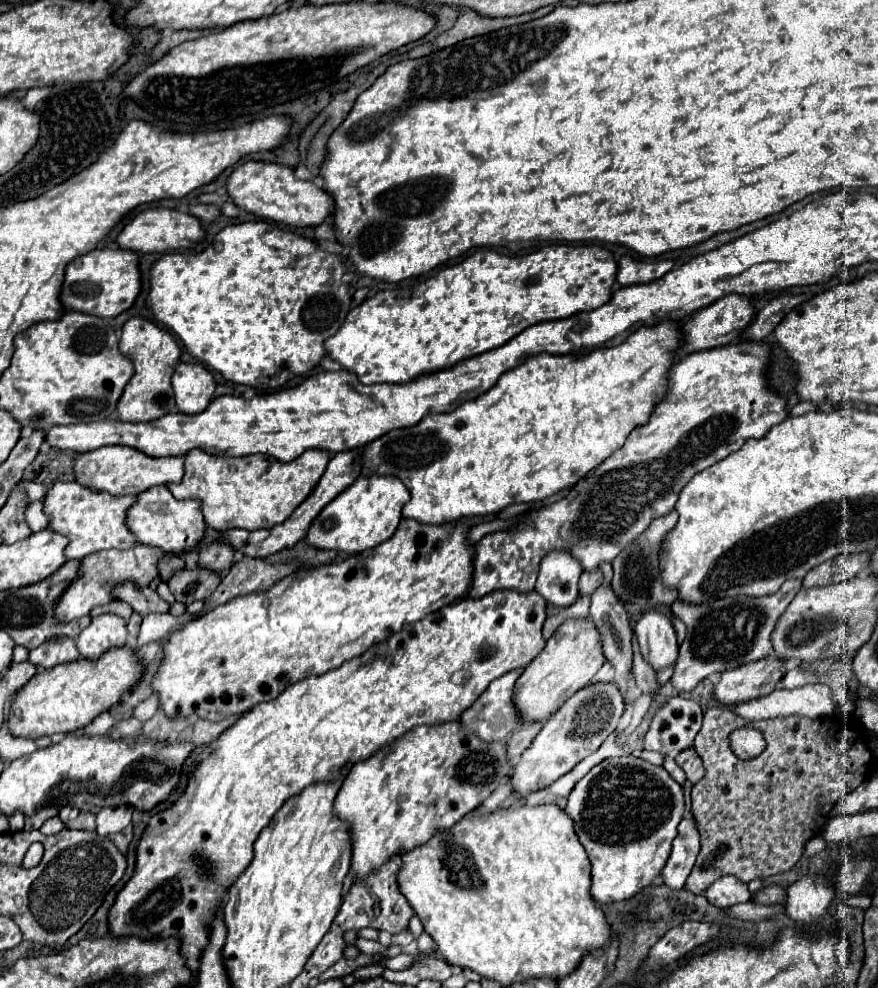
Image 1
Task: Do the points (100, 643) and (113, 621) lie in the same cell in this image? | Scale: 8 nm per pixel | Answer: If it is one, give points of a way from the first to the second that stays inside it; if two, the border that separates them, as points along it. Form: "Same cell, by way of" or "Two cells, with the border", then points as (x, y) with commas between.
Same cell, by way of (105, 632)

